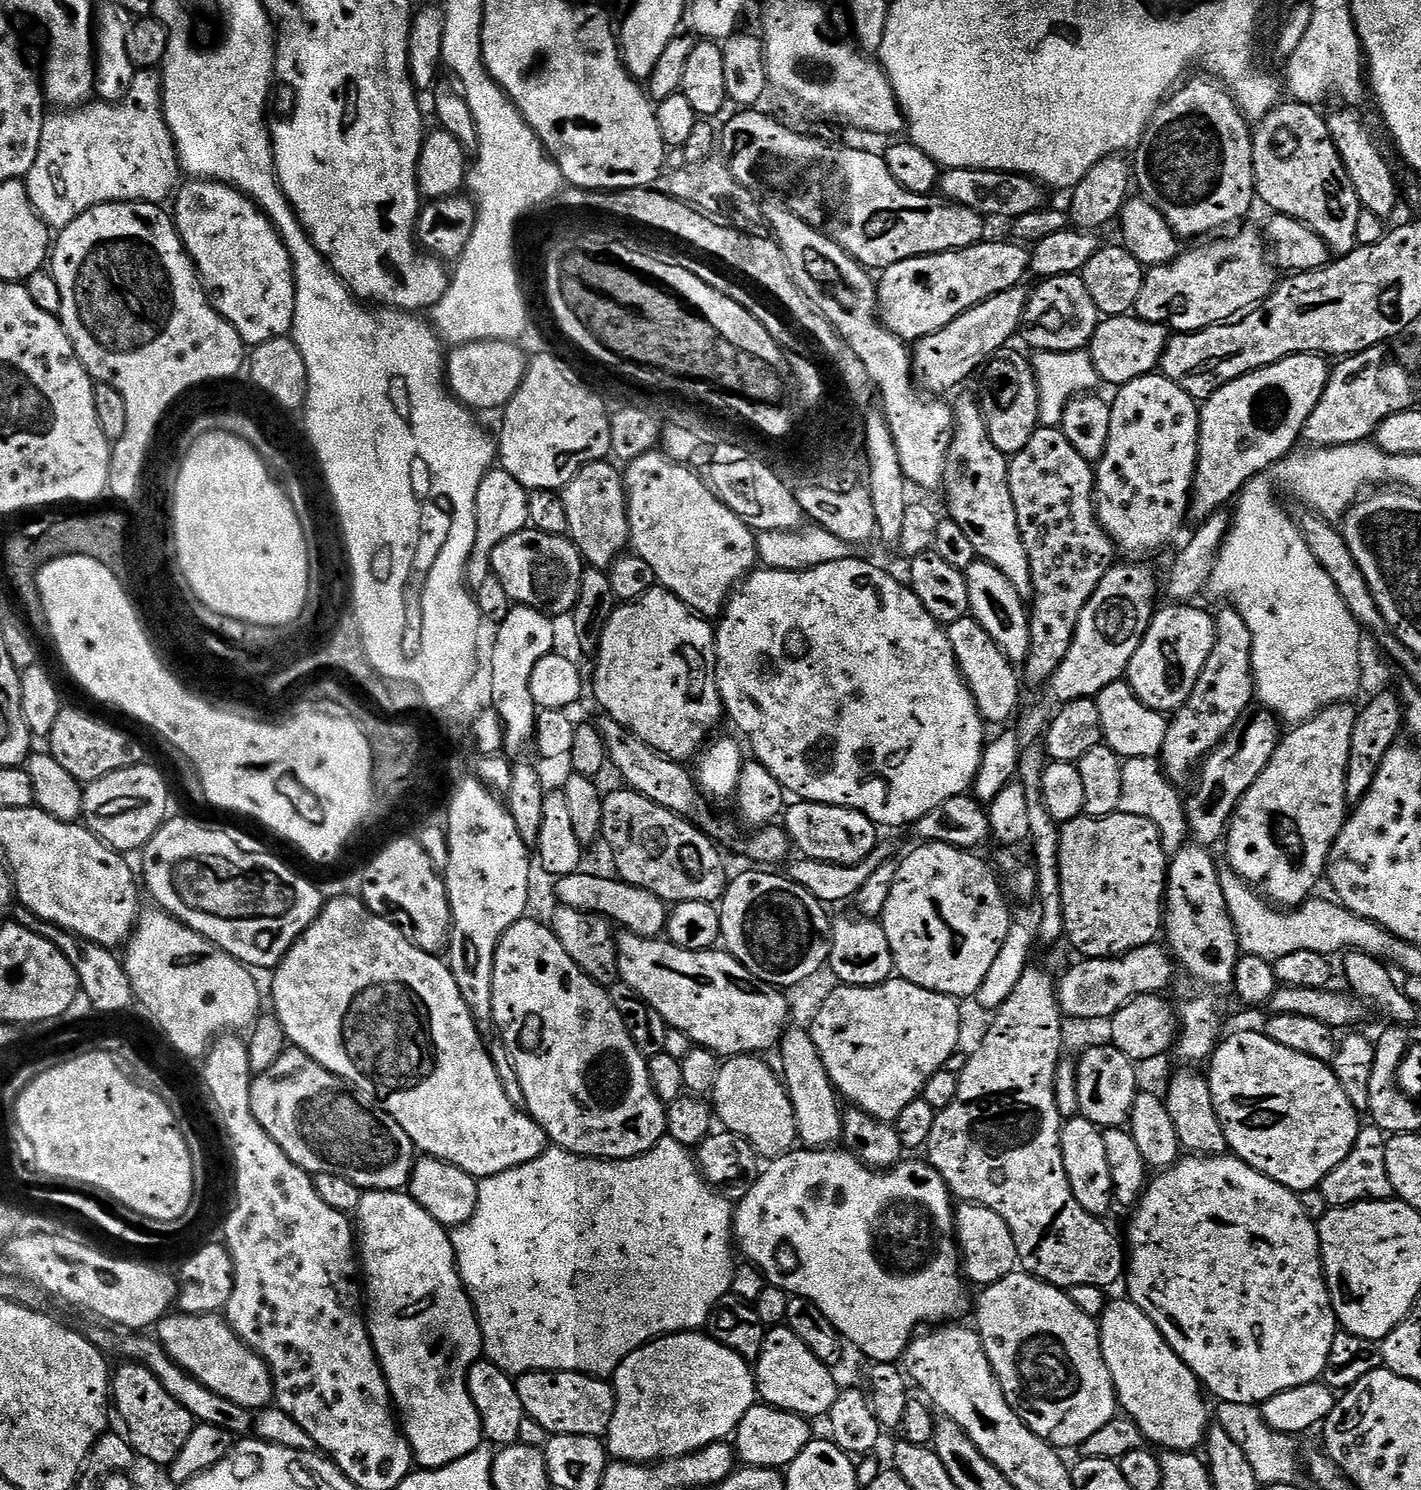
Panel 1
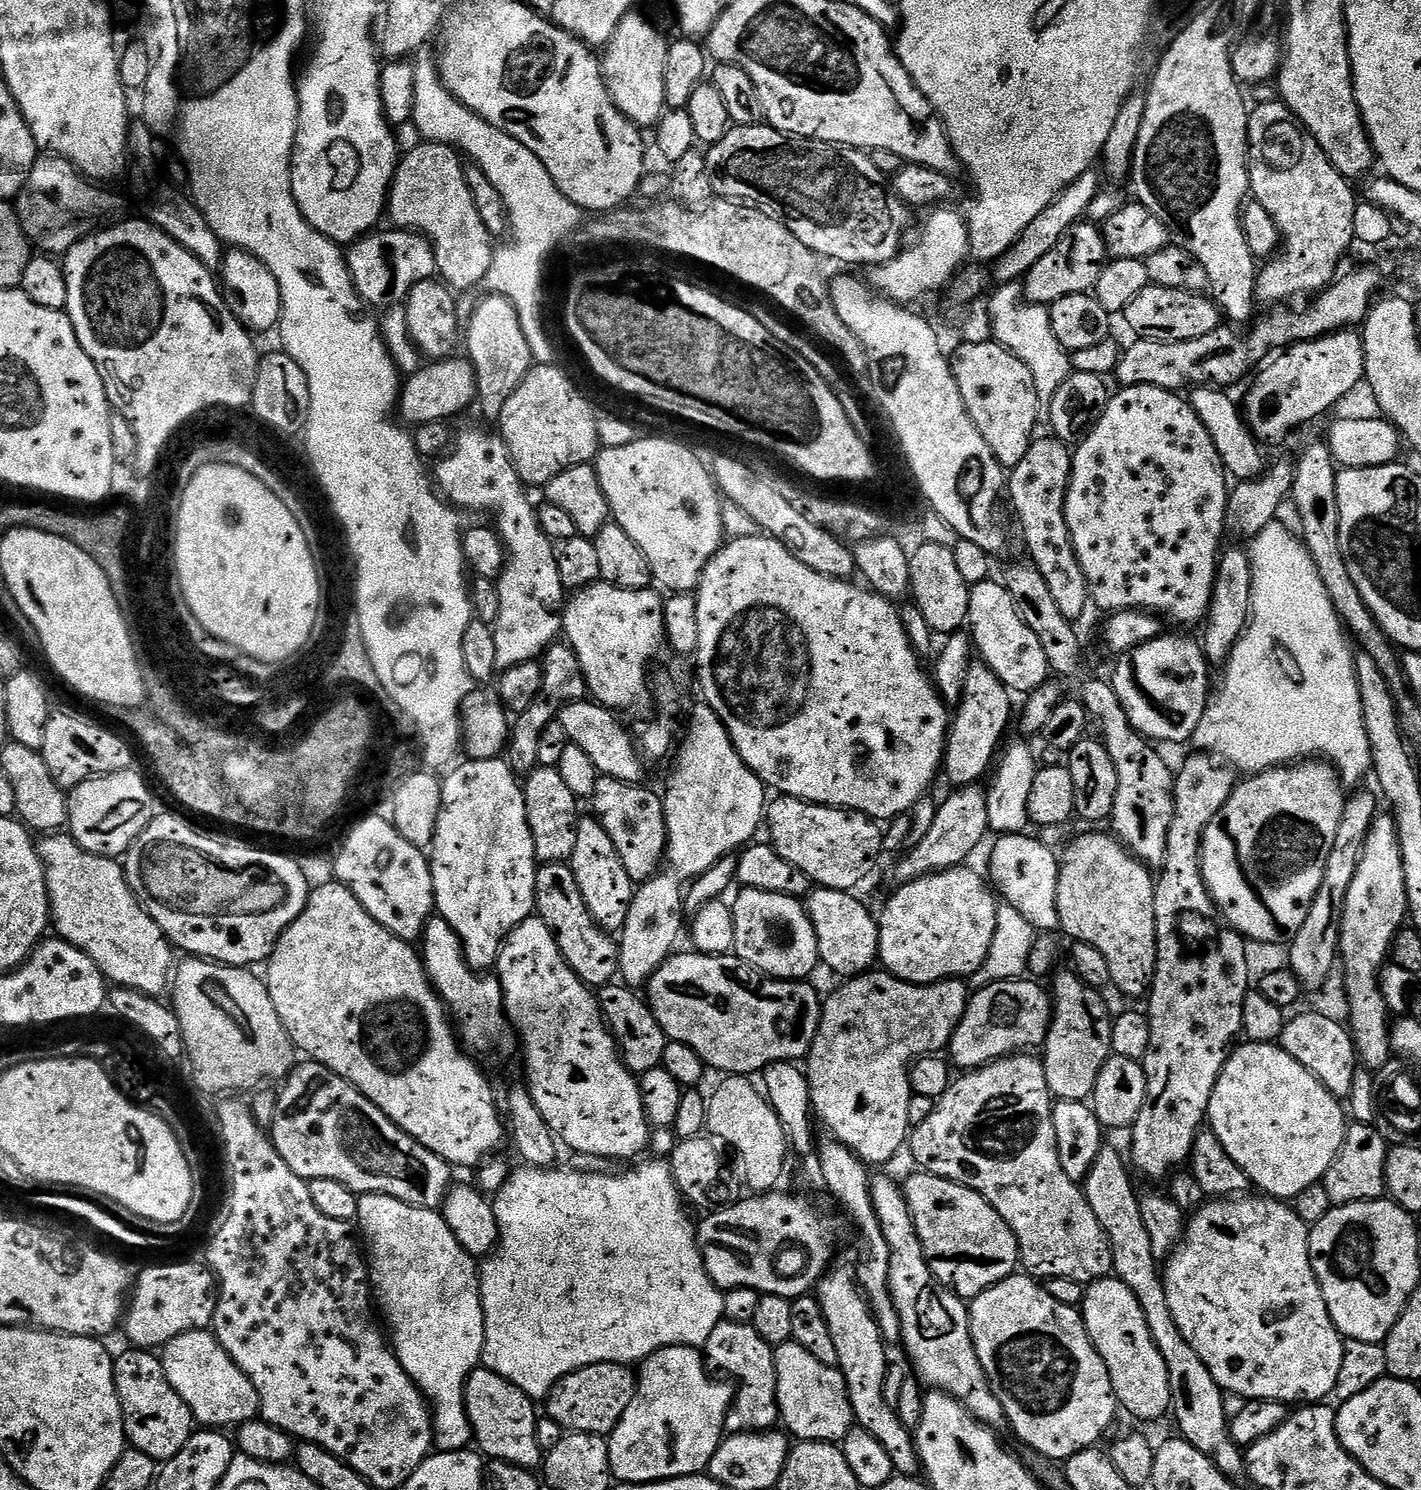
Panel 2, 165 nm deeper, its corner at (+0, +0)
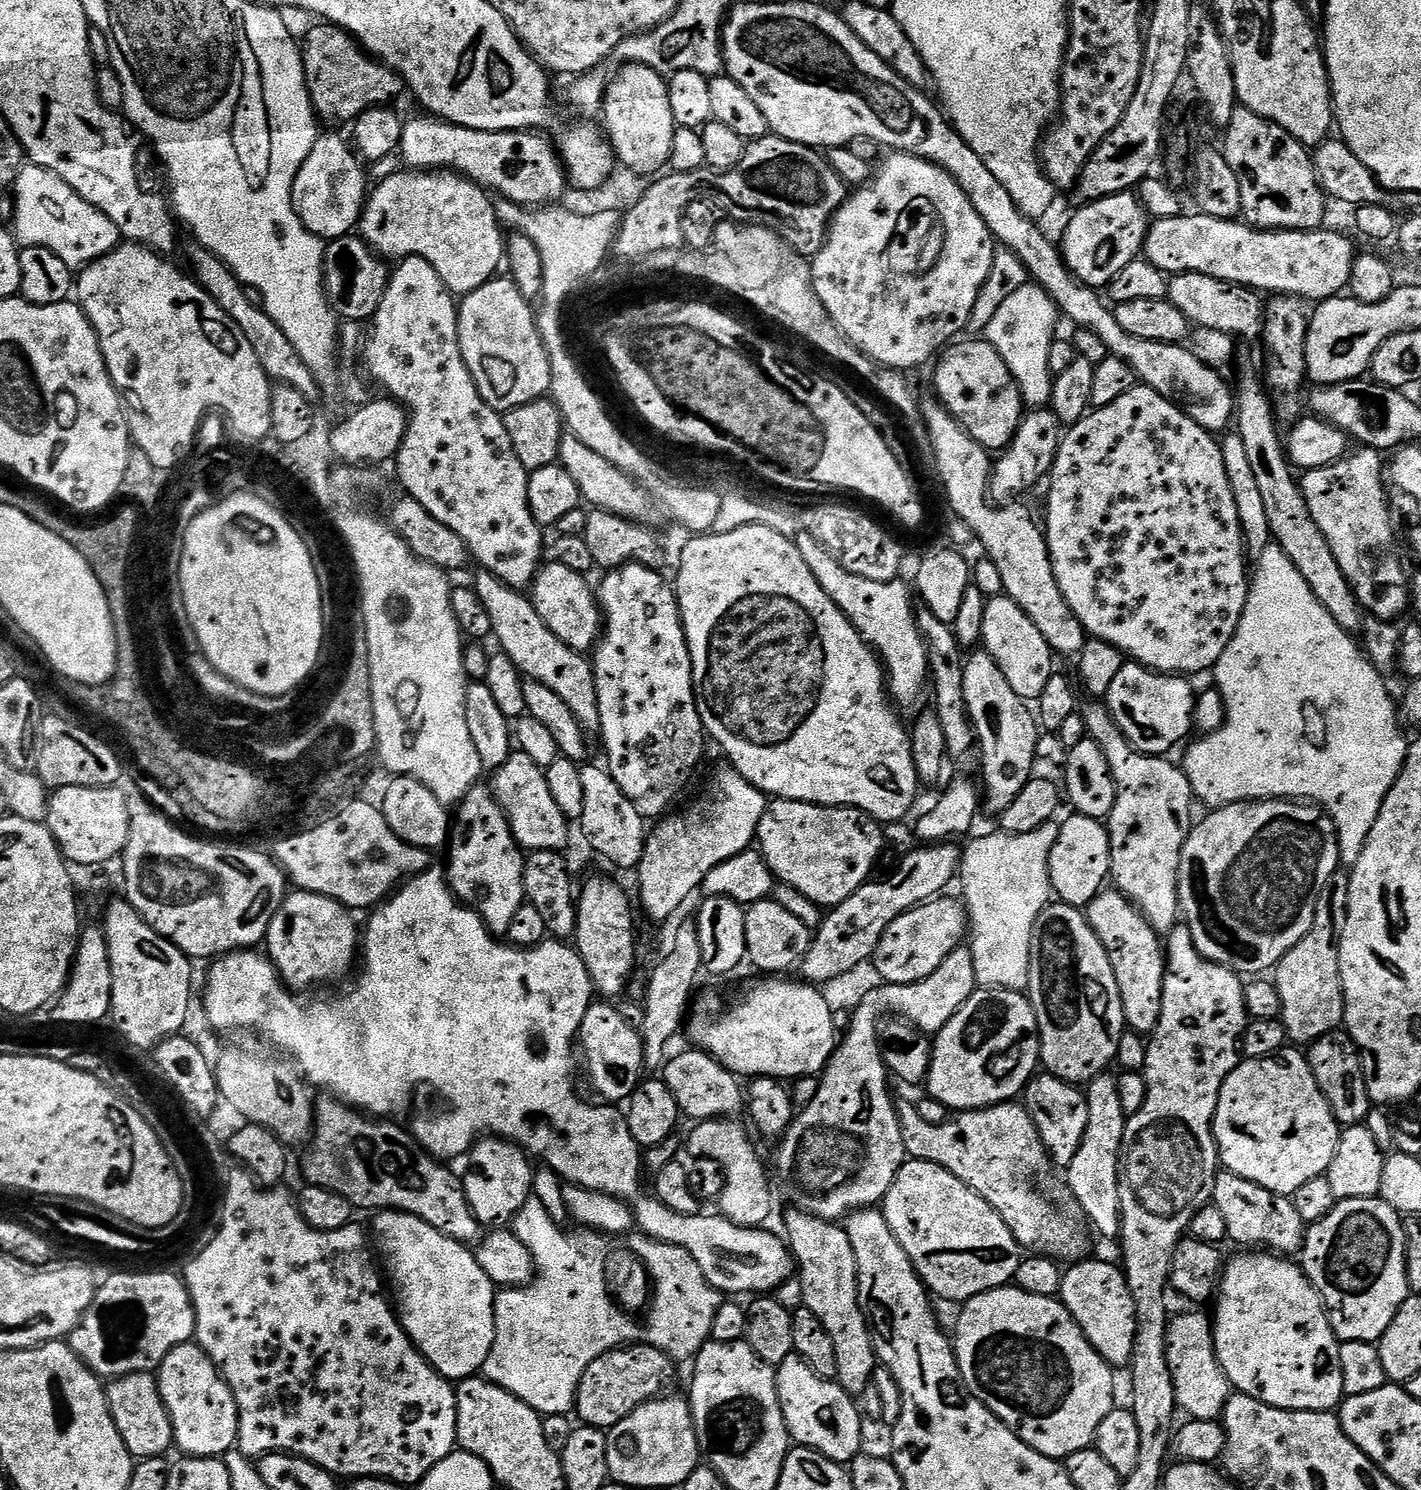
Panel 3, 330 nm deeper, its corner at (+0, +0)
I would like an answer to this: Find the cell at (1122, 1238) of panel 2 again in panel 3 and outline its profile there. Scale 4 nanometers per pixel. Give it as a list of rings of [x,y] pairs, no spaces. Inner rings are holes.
[[[1101,1074],[1088,1081],[1086,1134],[1082,1134],[1082,1146],[1078,1146],[1074,1162],[1070,1162],[1066,1169],[1068,1188],[1073,1196],[1071,1199],[1078,1205],[1087,1223],[1095,1231],[1097,1228],[1102,1235],[1113,1238],[1120,1234],[1120,1147],[1126,1123],[1116,1082],[1117,1077],[1112,1074]]]

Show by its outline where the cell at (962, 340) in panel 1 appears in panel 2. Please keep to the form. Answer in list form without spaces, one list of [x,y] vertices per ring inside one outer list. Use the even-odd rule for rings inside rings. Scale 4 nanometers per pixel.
[[[1077,222],[1069,226],[1061,240],[1044,258],[1039,259],[1022,280],[1022,296],[1027,303],[1051,306],[1067,295],[1091,293],[1098,274],[1106,263],[1104,234],[1097,225]]]

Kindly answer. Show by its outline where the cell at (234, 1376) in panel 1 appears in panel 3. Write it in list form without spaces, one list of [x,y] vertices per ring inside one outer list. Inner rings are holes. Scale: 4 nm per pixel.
[[[189,1342],[170,1350],[158,1369],[158,1383],[160,1393],[164,1399],[166,1410],[172,1419],[172,1438],[175,1447],[181,1448],[185,1457],[215,1456],[223,1457],[225,1452],[233,1451],[237,1447],[240,1434],[240,1415],[236,1409],[236,1399],[230,1386],[221,1376],[214,1362],[195,1342]]]

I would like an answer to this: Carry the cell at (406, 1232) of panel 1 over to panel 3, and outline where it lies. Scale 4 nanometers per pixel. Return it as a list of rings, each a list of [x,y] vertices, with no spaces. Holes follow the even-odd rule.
[[[380,1210],[375,1213],[376,1221],[372,1228],[376,1231],[376,1240],[380,1243],[380,1252],[388,1256],[388,1272],[400,1289],[394,1296],[394,1308],[404,1328],[404,1333],[412,1339],[417,1352],[421,1352],[428,1360],[429,1366],[449,1382],[467,1380],[483,1369],[486,1358],[494,1346],[496,1333],[496,1301],[497,1285],[478,1266],[476,1253],[467,1244],[442,1234],[434,1226],[430,1226],[422,1218],[409,1212]]]

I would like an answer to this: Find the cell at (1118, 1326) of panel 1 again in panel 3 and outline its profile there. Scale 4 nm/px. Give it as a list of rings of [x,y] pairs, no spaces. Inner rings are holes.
[[[1085,1258],[1071,1265],[1064,1272],[1059,1299],[1084,1331],[1084,1336],[1096,1347],[1096,1353],[1113,1369],[1127,1369],[1132,1363],[1136,1341],[1136,1307],[1128,1289],[1123,1271],[1104,1260]]]

